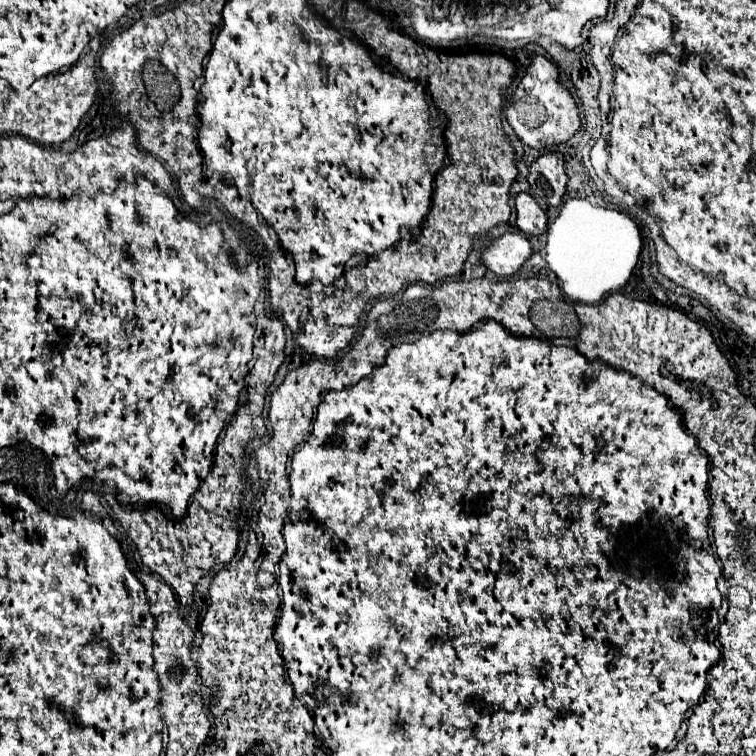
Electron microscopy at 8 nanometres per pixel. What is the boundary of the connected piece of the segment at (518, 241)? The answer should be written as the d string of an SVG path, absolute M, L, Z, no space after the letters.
M505 233L485 249L483 263L495 275L511 277L523 267L523 263L531 257L531 253L533 245L525 235Z

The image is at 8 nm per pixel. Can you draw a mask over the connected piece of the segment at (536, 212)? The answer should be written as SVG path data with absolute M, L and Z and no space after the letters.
M519 193L515 197L515 209L517 209L517 227L525 235L541 235L541 233L545 233L547 215L529 193Z

